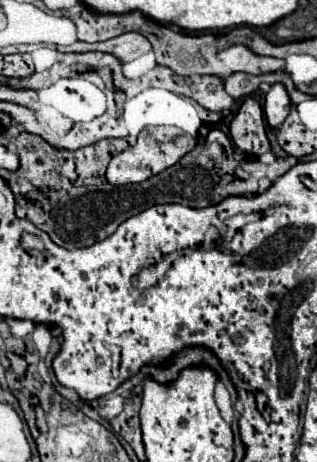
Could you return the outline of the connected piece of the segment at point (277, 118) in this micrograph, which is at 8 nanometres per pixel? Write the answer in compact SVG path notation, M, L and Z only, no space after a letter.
M275 83L271 87L271 91L267 93L265 105L263 105L267 123L271 127L281 125L285 121L285 117L289 115L289 109L291 109L291 99L289 99L289 93L287 93L285 85L283 83Z

